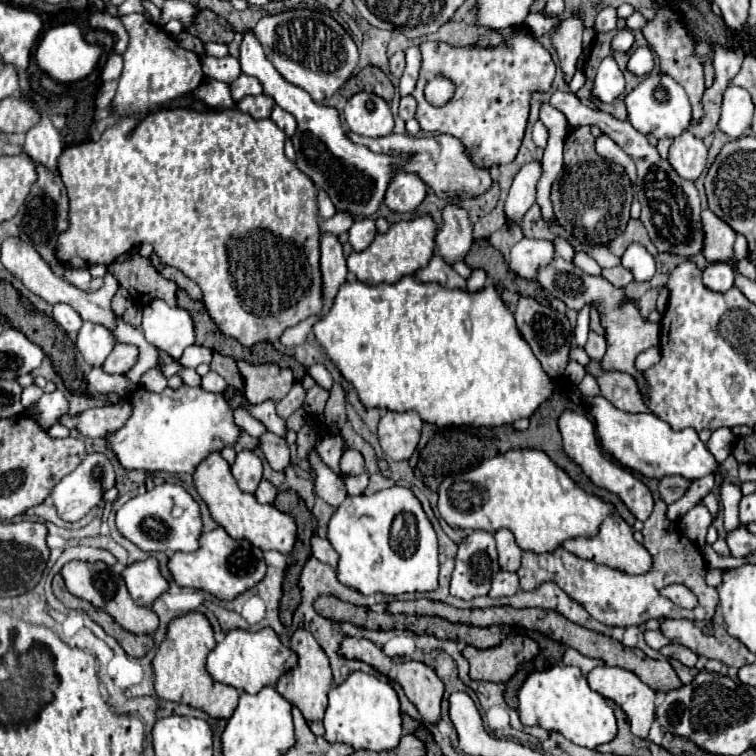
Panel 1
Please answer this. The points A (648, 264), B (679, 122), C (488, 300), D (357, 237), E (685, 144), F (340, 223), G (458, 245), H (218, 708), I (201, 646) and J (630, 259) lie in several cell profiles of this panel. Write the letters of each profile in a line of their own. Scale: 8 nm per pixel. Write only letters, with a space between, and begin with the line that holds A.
A J
B
C
D
E
F
G
H I

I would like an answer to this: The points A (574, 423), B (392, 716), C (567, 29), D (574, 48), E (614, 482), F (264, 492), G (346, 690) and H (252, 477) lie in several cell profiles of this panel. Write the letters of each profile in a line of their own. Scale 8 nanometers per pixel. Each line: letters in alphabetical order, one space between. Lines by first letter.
A E
B G
C D
F
H

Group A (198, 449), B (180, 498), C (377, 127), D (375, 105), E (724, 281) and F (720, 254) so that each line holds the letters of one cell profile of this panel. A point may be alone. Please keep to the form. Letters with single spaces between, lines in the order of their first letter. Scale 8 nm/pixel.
A
B
C D
E
F

